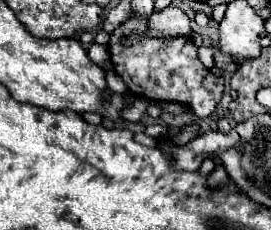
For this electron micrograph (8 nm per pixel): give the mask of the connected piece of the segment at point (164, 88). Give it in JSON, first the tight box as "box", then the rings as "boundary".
{"box":[108,16,224,118],"boundary":[[[130,16],[122,22],[108,42],[110,60],[116,74],[128,84],[128,90],[134,96],[144,96],[156,102],[178,102],[188,106],[198,118],[208,118],[216,104],[222,100],[224,78],[212,74],[198,58],[198,46],[192,38],[142,38],[134,46],[124,46],[120,40],[130,32],[146,32],[148,20],[140,16]]]}

